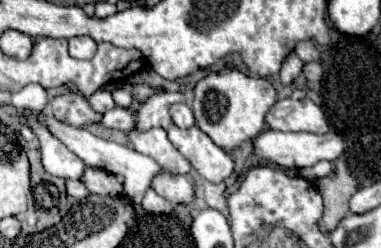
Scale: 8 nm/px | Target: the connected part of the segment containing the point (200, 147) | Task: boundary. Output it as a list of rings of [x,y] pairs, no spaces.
[[[170,125],[168,139],[206,181],[222,183],[234,173],[232,157],[198,127],[182,131],[176,125]]]

